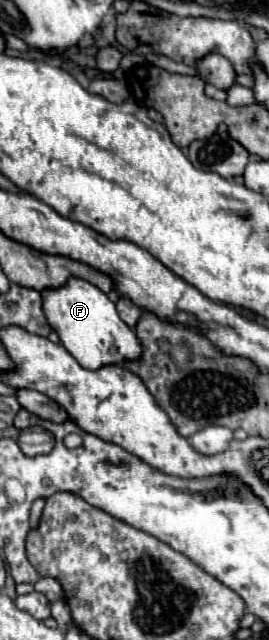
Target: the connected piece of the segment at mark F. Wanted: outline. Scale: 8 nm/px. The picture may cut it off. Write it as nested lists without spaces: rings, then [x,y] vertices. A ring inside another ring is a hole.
[[[69,277],[67,283],[57,289],[43,289],[41,297],[43,313],[51,329],[83,367],[101,367],[101,363],[121,363],[123,359],[141,357],[141,345],[137,343],[135,331],[121,321],[115,303],[99,287],[85,279]],[[111,345],[115,345],[117,351],[111,351]]]

